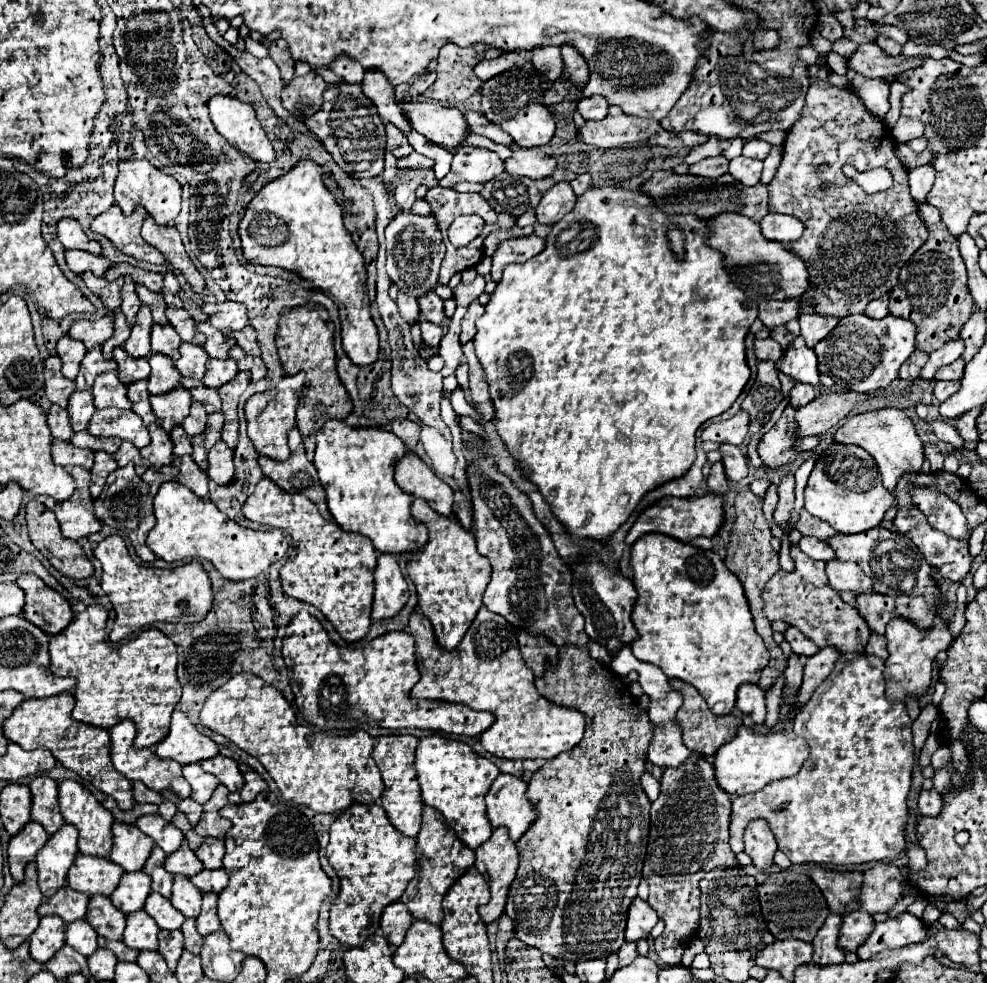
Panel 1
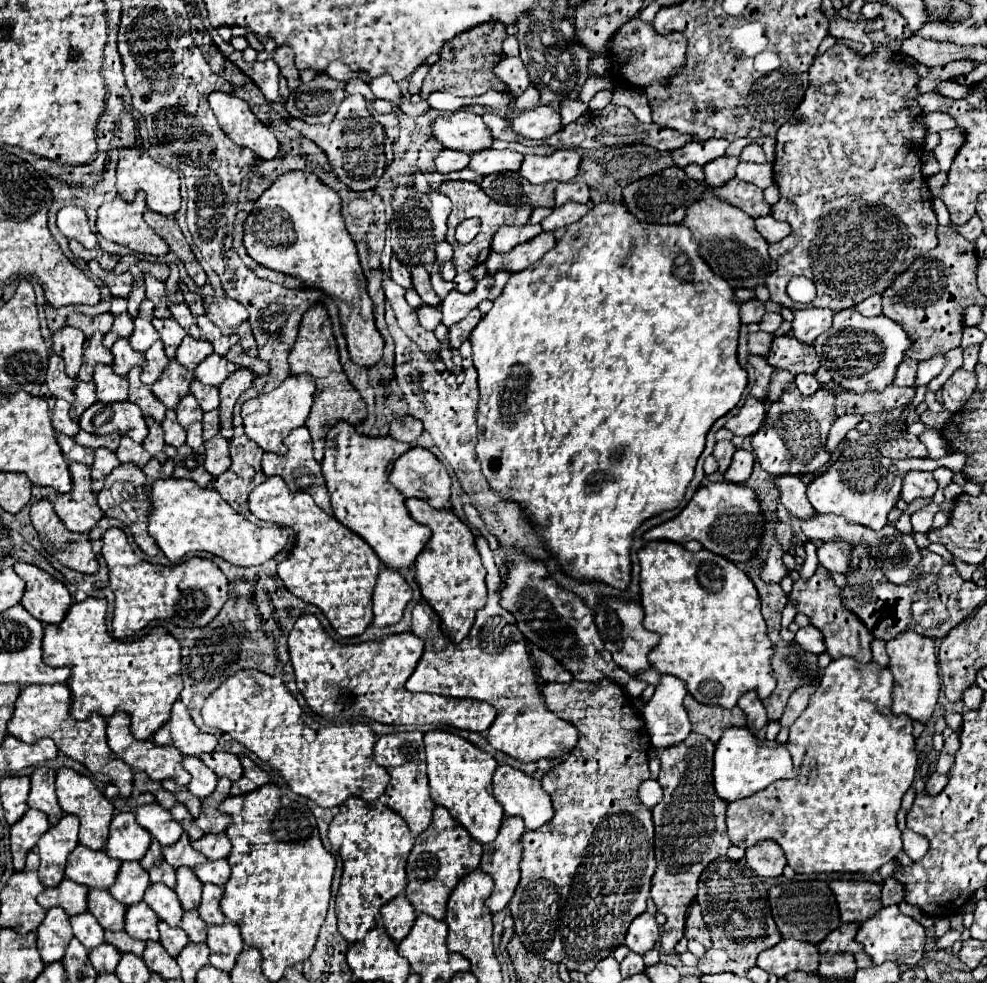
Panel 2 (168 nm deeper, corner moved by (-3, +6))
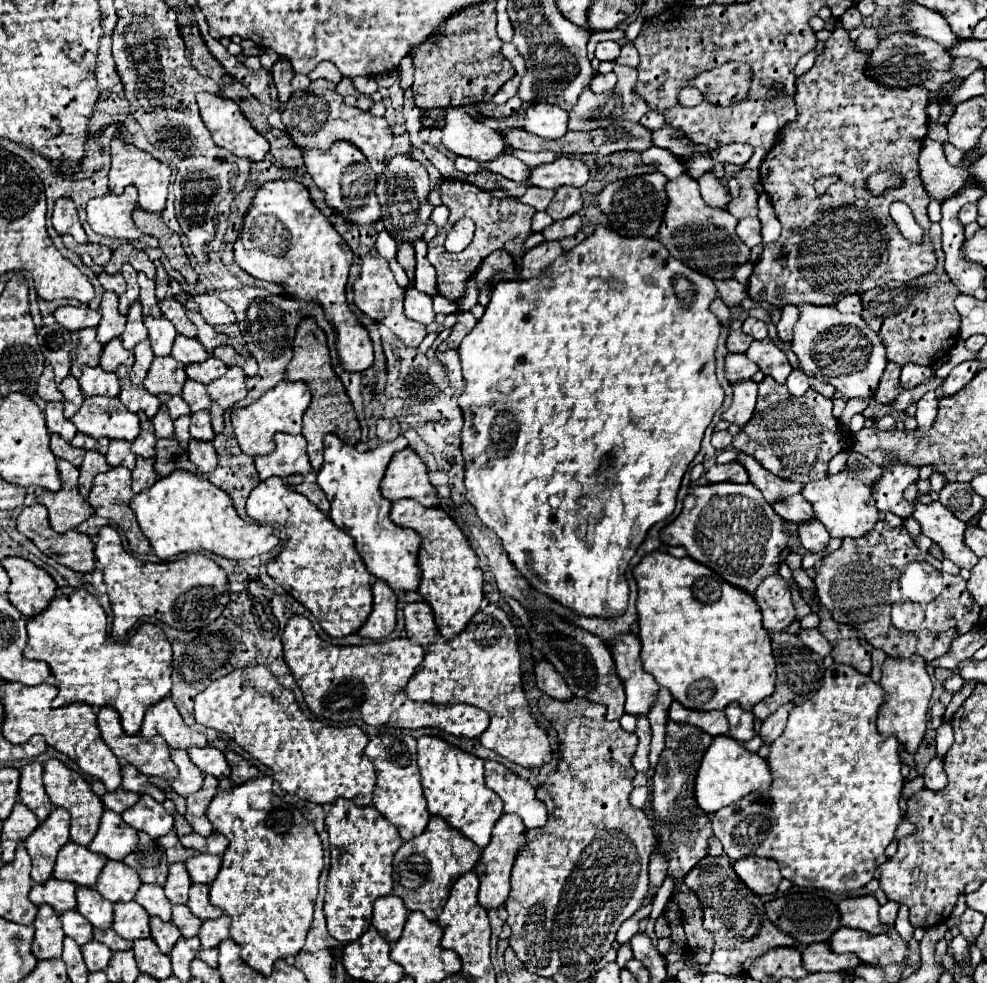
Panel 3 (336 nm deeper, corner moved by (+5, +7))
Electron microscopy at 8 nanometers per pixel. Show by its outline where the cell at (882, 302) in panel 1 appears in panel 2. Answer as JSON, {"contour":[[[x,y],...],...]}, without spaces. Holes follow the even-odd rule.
{"contour":[[[880,294],[868,296],[864,302],[856,304],[854,310],[858,310],[864,316],[880,316],[882,314],[882,304],[880,304]]]}

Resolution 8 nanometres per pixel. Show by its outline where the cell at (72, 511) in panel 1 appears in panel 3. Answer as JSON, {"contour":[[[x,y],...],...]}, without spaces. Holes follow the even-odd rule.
{"contour":[[[58,461],[58,471],[62,479],[60,491],[44,491],[40,503],[48,507],[50,525],[58,533],[76,529],[82,521],[94,515],[92,505],[78,491],[78,469],[68,461]]]}

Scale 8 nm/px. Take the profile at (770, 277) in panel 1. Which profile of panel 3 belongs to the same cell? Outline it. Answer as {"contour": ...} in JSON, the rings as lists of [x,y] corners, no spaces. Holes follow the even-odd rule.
{"contour":[[[684,175],[668,181],[668,209],[662,221],[662,243],[672,257],[682,259],[688,267],[710,279],[732,279],[734,271],[750,259],[750,247],[738,239],[736,225],[738,219],[726,209],[716,209],[704,203],[696,179]]]}

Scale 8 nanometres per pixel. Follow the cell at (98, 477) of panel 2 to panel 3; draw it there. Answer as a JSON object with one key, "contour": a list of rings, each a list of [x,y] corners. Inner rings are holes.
{"contour":[[[96,451],[86,453],[84,463],[80,465],[80,493],[82,493],[82,497],[88,497],[92,485],[94,485],[94,477],[98,473],[106,473],[108,469],[110,469],[110,465],[102,453],[96,453]]]}

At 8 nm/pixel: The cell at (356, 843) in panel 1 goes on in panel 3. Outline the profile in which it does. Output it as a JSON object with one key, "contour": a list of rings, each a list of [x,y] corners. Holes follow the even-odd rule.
{"contour":[[[344,797],[332,803],[326,815],[326,829],[330,835],[332,863],[326,883],[324,913],[330,935],[340,943],[348,943],[370,927],[372,903],[392,893],[392,859],[404,841],[372,805],[358,807]]]}

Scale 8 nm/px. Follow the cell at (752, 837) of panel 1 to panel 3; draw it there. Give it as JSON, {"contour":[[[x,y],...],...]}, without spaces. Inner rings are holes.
{"contour":[[[742,857],[734,863],[736,875],[758,895],[770,895],[782,879],[778,863],[768,857]]]}

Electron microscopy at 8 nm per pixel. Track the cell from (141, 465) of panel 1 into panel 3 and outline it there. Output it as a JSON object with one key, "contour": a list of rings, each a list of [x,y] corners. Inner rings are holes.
{"contour":[[[112,439],[110,441],[110,449],[106,453],[106,459],[112,467],[118,467],[118,465],[124,465],[128,467],[130,471],[134,469],[134,463],[136,463],[136,455],[132,453],[130,449],[130,443],[128,441],[122,441],[122,439]]]}

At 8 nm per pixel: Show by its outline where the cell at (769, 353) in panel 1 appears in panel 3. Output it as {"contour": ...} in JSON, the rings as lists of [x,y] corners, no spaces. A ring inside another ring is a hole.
{"contour":[[[730,331],[728,335],[728,341],[726,341],[726,347],[730,353],[746,353],[746,349],[750,347],[754,339],[748,337],[744,331]]]}

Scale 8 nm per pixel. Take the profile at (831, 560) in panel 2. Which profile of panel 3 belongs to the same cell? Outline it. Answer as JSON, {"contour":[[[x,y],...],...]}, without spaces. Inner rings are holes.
{"contour":[[[814,521],[812,525],[800,525],[798,537],[806,551],[826,555],[826,545],[830,541],[830,533],[824,529],[824,525],[820,521]]]}

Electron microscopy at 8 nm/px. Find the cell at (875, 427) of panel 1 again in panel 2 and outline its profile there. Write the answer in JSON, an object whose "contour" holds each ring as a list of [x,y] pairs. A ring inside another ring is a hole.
{"contour":[[[908,472],[904,476],[900,498],[906,504],[912,504],[916,498],[934,498],[938,490],[938,482],[930,472]]]}

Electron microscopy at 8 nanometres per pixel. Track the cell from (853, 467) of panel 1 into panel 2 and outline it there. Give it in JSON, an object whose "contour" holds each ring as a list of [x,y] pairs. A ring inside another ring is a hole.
{"contour":[[[850,446],[842,452],[838,462],[830,464],[824,474],[814,478],[814,482],[808,486],[808,500],[814,506],[814,510],[820,514],[832,512],[848,518],[854,524],[862,524],[872,530],[882,530],[888,524],[888,512],[896,506],[904,474],[908,470],[932,472],[940,466],[950,468],[952,472],[960,472],[964,468],[964,456],[946,454],[940,460],[930,460],[930,458],[892,460],[892,458],[884,458],[874,446]]]}

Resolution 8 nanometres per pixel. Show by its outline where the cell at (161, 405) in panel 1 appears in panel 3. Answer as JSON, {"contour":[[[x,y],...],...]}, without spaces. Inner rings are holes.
{"contour":[[[154,357],[150,371],[144,379],[144,387],[152,395],[168,393],[168,395],[180,395],[186,381],[184,365],[180,365],[176,359],[168,357]]]}

